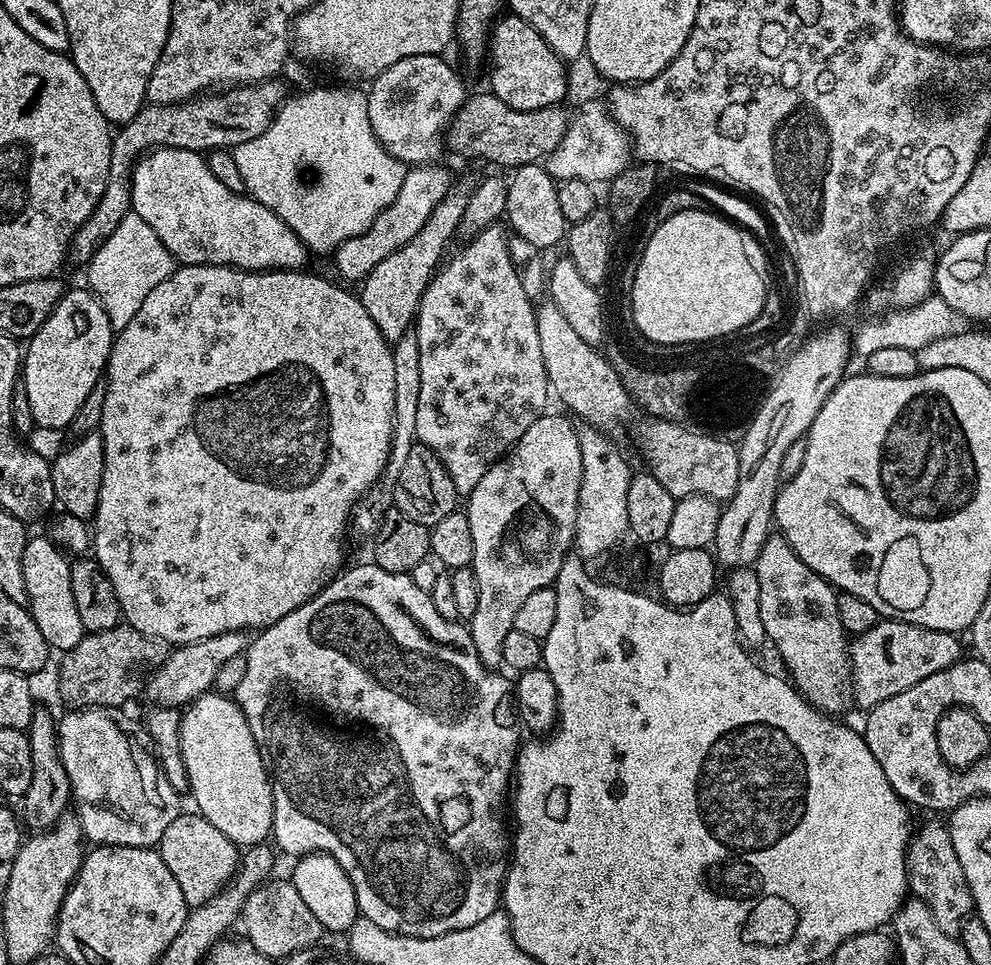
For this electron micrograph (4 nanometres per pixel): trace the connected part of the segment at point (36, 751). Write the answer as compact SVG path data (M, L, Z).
M37 706L34 710L34 714L30 718L30 726L26 730L28 733L28 741L30 742L30 755L34 762L34 774L30 777L30 790L26 790L26 794L22 798L22 804L24 804L22 824L23 827L32 834L47 832L61 816L65 815L65 812L69 809L67 808L68 800L70 804L70 801L73 799L72 787L70 786L70 780L66 778L66 770L62 766L60 747L58 746L58 738L56 737L56 725L58 720L55 715L52 717L47 710L47 707Z

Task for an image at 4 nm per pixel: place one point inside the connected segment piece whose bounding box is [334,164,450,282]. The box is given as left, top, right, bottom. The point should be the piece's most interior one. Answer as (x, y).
(425, 185)

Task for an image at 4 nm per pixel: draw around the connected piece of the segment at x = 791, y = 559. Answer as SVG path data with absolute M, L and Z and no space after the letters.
M779 534L769 535L768 541L762 546L755 562L758 574L758 587L762 601L762 626L766 626L766 634L770 644L776 647L778 655L784 659L788 667L787 675L797 692L808 703L819 708L825 714L840 714L853 703L852 699L852 666L850 663L850 636L845 632L842 622L838 618L837 589L827 580L823 580L794 550L787 540Z

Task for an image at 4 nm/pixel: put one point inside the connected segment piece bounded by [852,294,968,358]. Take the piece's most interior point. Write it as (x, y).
(910, 327)

